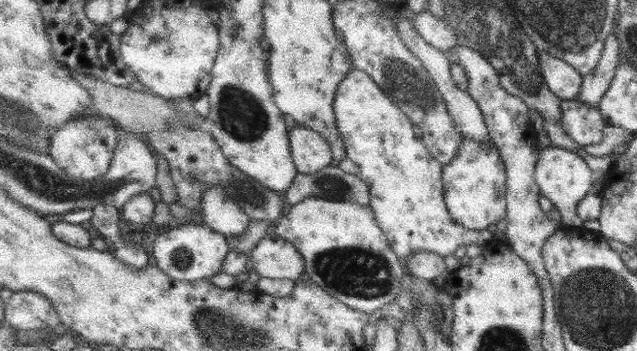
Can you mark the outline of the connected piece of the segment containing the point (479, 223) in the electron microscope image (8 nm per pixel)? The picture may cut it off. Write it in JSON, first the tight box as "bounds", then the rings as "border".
{"bounds":[444,138,509,230],"border":[[[466,138],[457,159],[445,165],[444,179],[449,211],[465,227],[487,230],[509,216],[508,168],[495,142],[477,142]]]}

